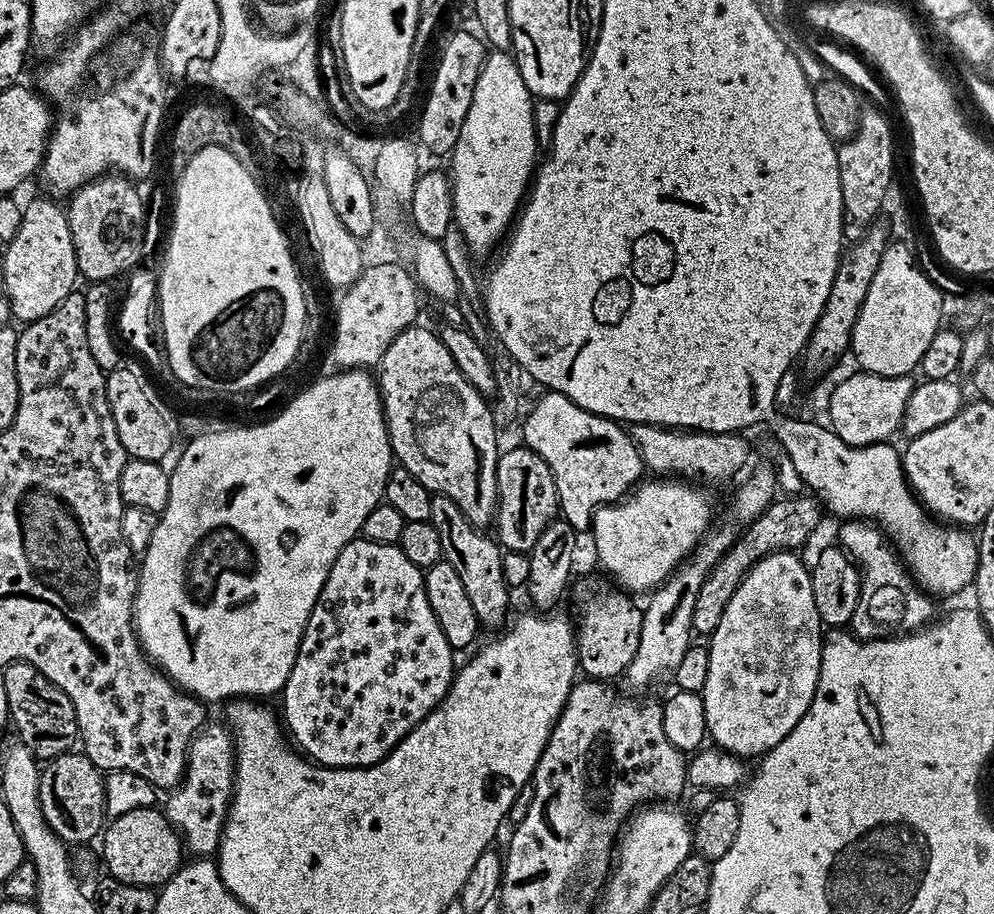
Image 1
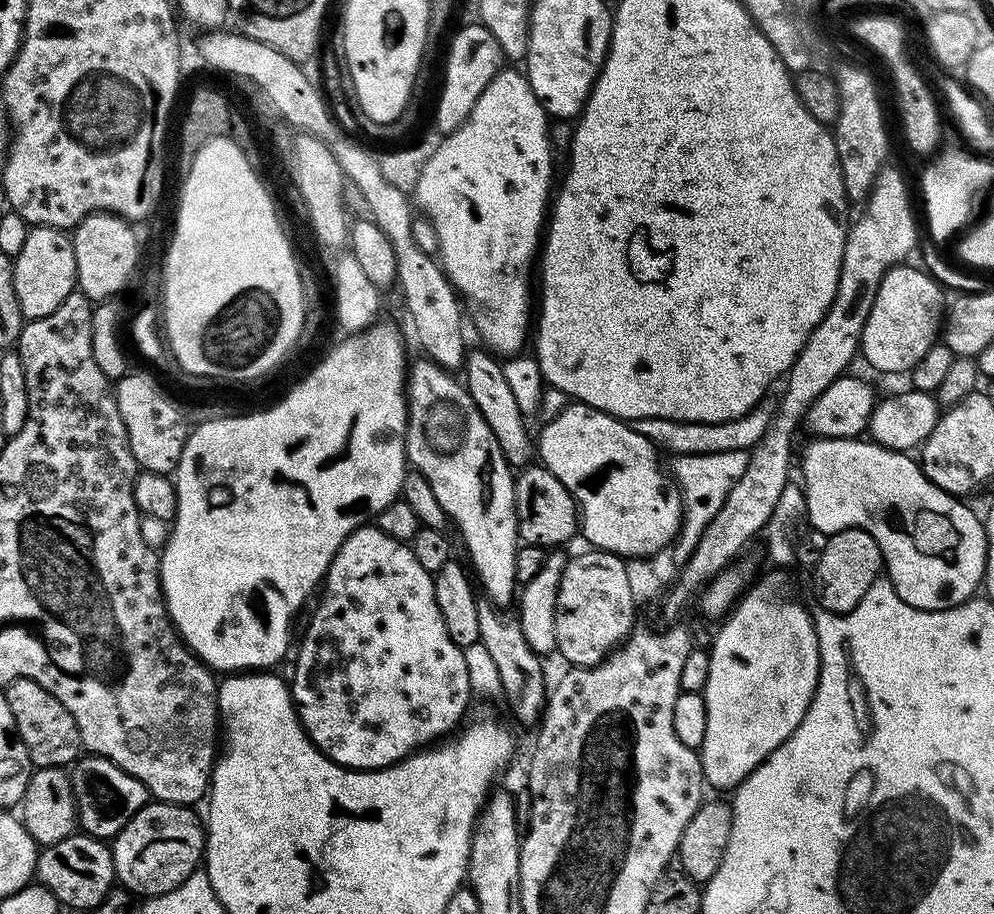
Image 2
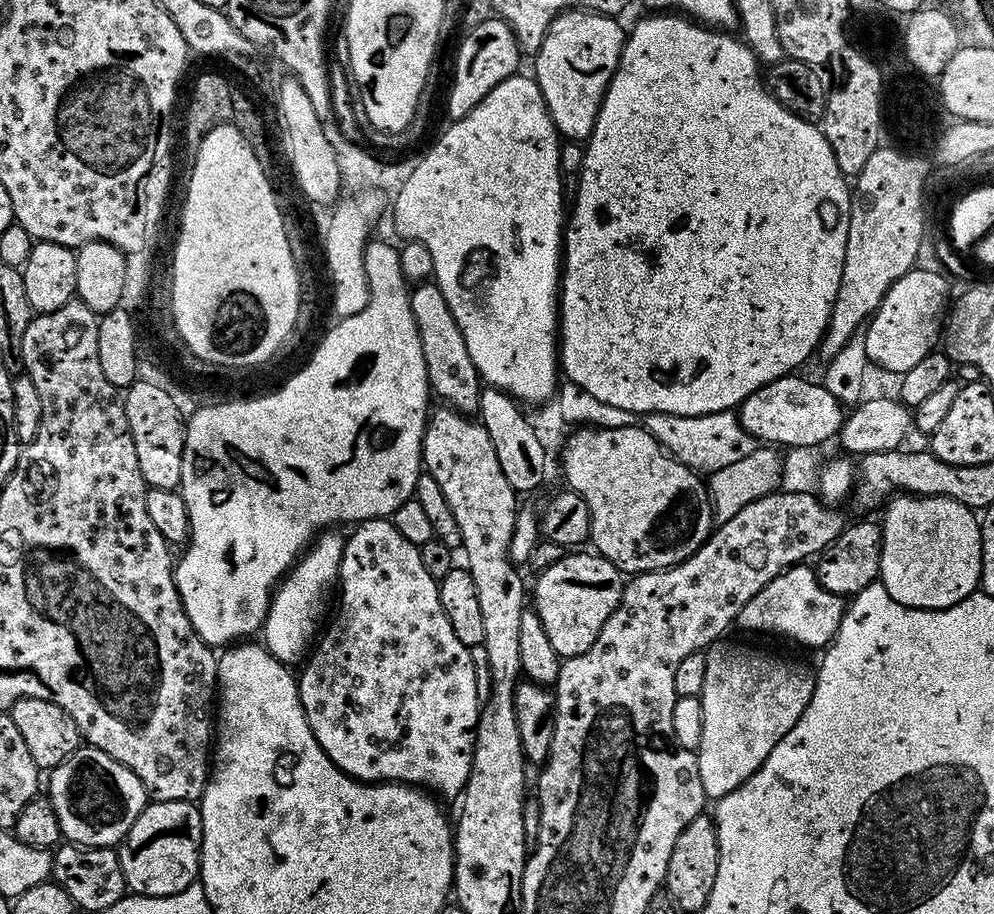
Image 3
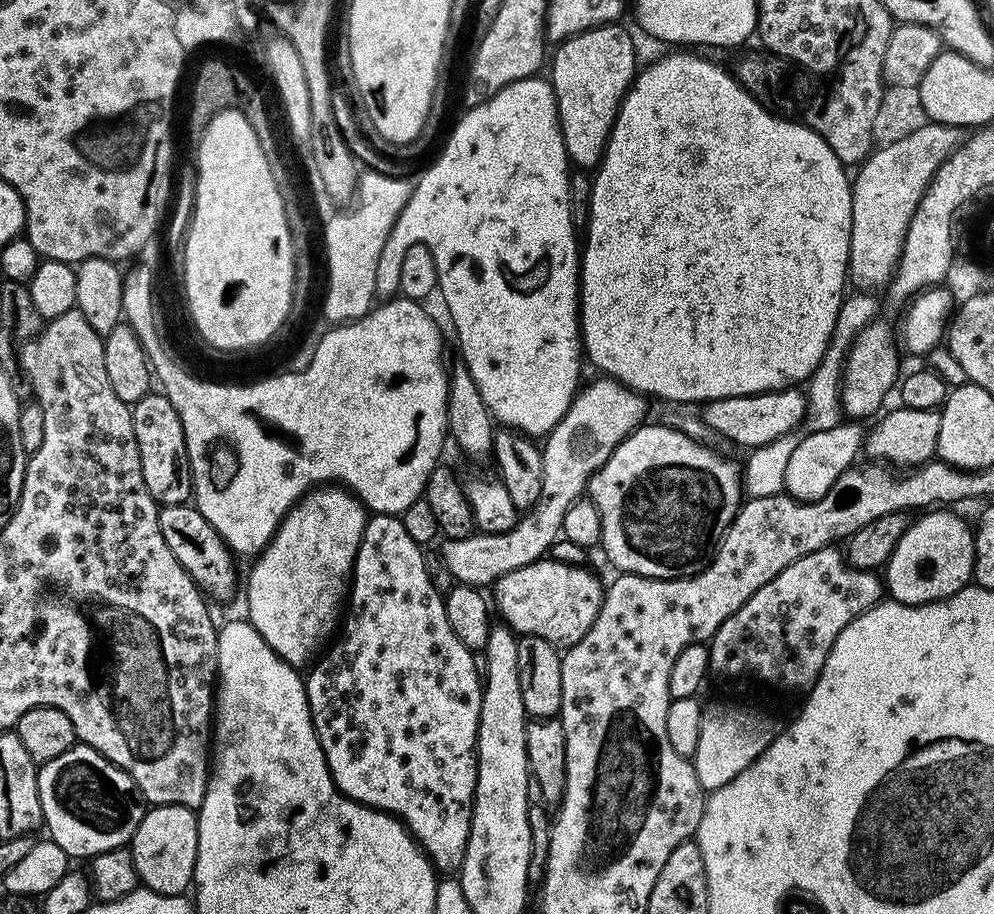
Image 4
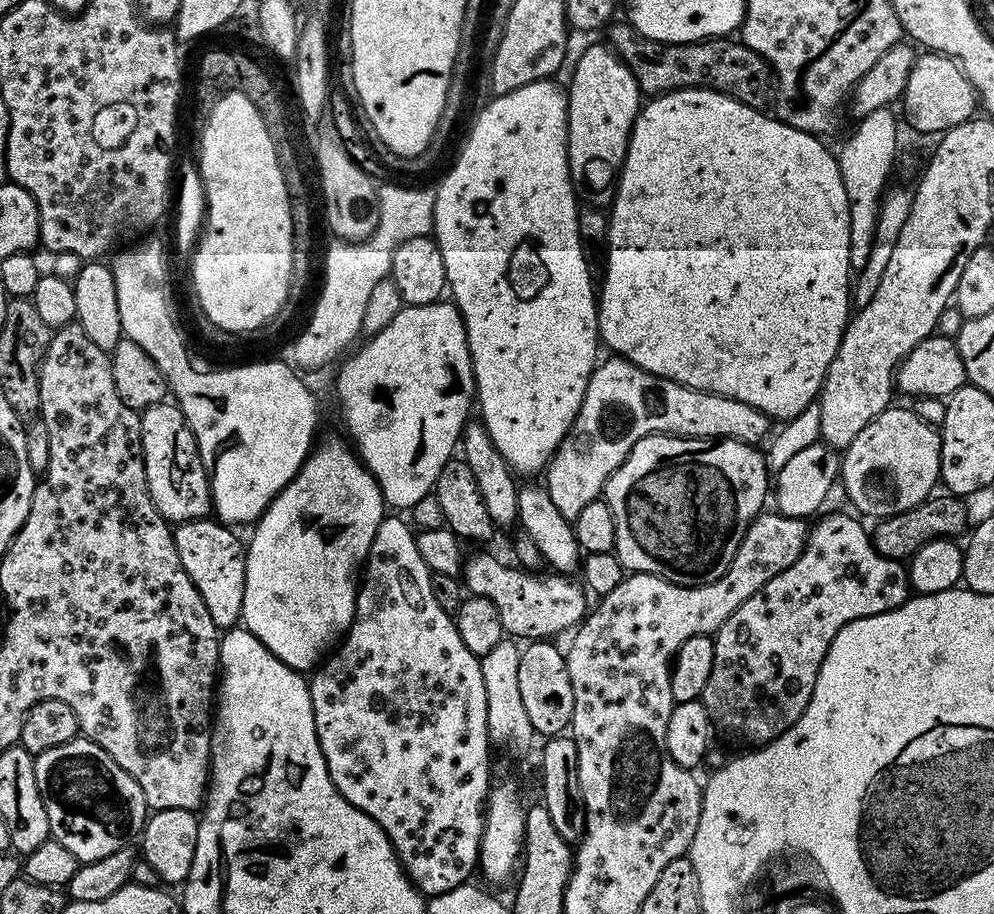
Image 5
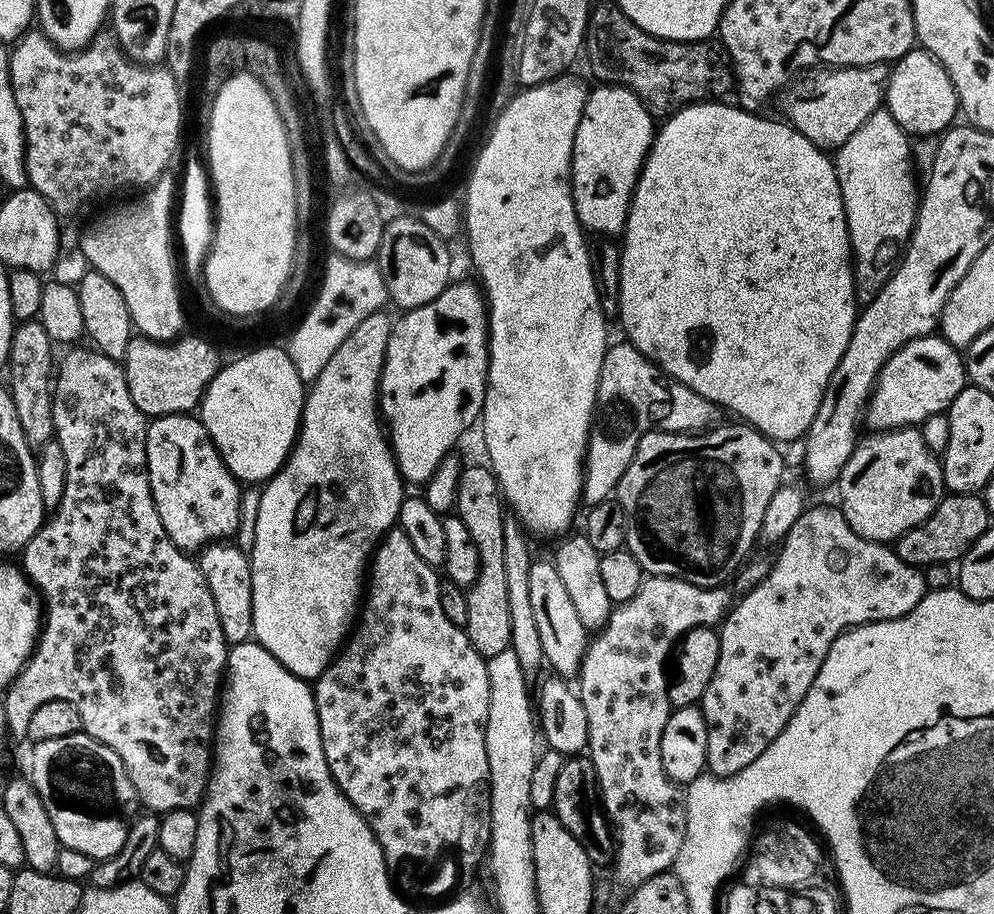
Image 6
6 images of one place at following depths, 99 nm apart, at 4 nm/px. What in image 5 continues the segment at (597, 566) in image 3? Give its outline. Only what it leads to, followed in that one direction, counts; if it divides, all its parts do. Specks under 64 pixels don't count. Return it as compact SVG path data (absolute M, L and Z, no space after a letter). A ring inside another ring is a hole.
M476 552L467 557L462 565L462 584L473 596L481 596L490 602L494 602L500 609L500 616L504 619L504 630L509 637L521 638L531 642L545 638L556 638L559 632L567 633L575 629L580 621L585 619L589 611L590 603L584 597L585 589L572 581L573 577L568 574L548 574L552 576L540 577L535 571L527 571L523 567L513 566L507 568L500 560L495 560L488 552Z

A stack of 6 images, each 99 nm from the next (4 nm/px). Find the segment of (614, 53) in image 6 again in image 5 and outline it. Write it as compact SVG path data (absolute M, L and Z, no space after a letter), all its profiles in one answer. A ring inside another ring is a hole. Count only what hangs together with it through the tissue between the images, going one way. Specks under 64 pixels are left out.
M612 22L607 25L607 43L613 52L623 60L624 65L631 70L638 82L641 93L645 97L663 96L666 92L677 92L683 88L709 88L715 92L721 92L727 96L733 96L738 102L742 102L751 108L767 109L767 104L772 100L772 88L774 92L774 77L772 68L762 57L754 54L750 46L736 38L713 38L702 40L694 44L664 44L660 40L646 40L631 24Z

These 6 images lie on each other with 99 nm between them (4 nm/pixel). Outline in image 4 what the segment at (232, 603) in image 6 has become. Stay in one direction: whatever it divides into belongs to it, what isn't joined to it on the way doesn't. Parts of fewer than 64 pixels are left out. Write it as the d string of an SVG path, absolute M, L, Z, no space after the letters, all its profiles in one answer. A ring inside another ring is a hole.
M191 503L165 504L158 514L158 530L170 546L170 554L190 574L190 578L199 586L205 597L216 600L228 600L236 592L236 564L234 553L228 547L218 530ZM233 560L233 561L232 561ZM213 596L213 597L212 597Z

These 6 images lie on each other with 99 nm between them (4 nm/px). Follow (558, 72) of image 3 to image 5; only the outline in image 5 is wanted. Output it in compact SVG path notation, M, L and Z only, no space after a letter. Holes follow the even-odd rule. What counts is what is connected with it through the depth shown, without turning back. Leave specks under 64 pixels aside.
M607 43L592 44L576 60L572 81L566 84L568 94L568 172L573 185L582 193L589 205L611 205L613 188L624 165L632 127L642 107L642 93L634 74Z

